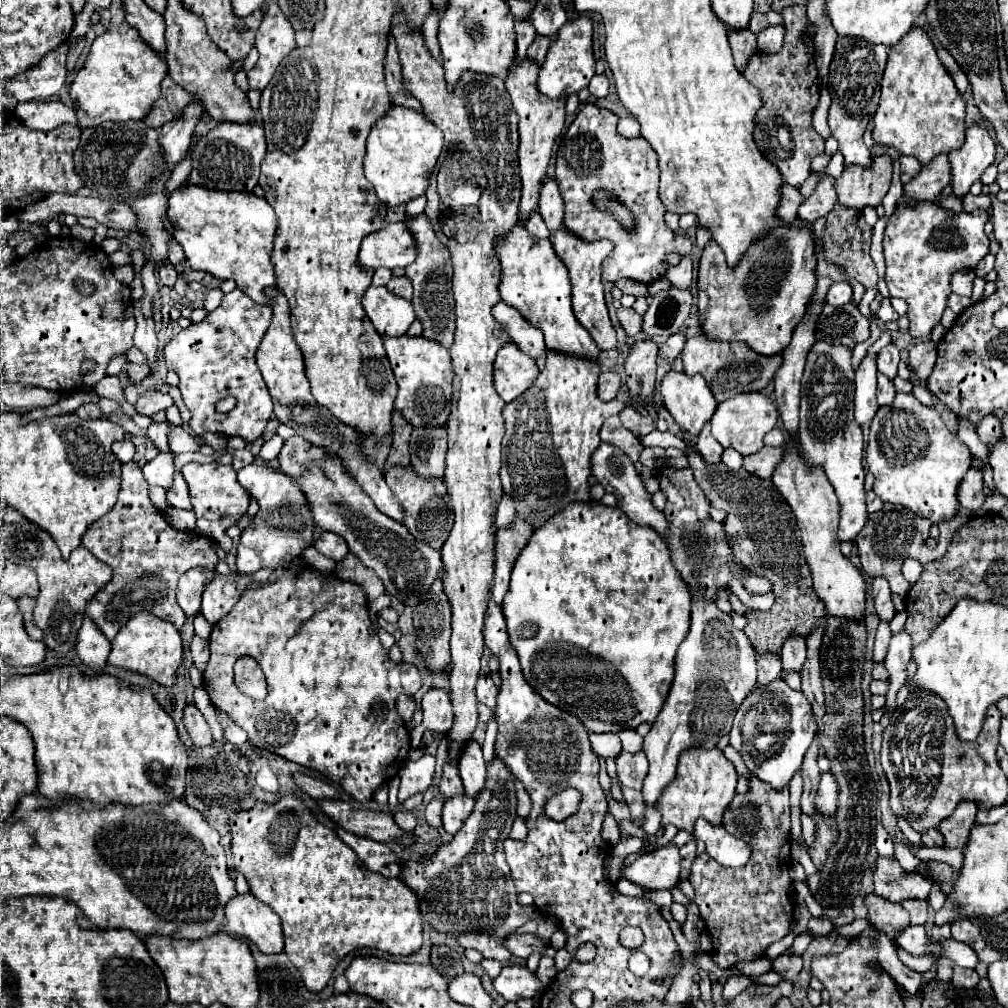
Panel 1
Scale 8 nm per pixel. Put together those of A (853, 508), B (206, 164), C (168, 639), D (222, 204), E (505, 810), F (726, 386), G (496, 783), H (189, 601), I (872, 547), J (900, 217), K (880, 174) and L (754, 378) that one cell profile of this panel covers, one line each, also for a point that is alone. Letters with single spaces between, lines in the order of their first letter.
A
B
C
D
E G
F L
H
I
J
K

